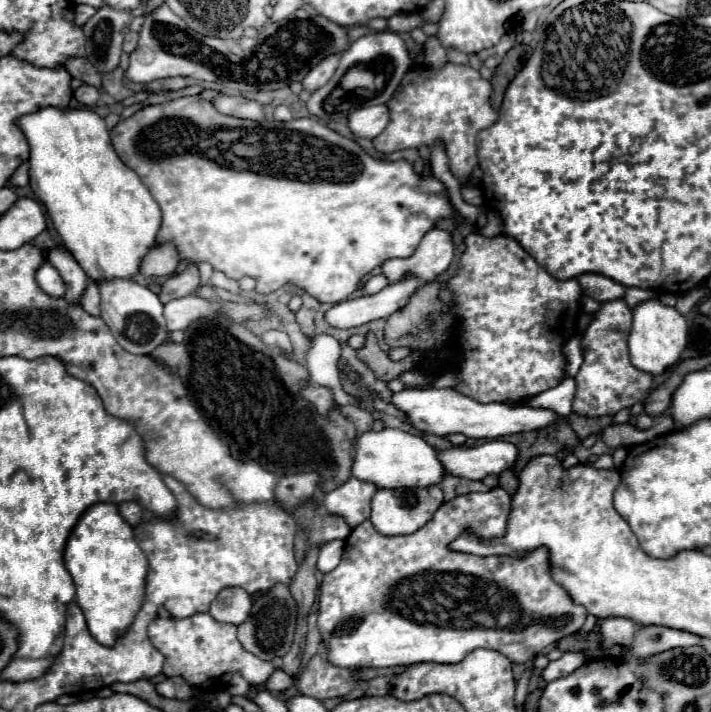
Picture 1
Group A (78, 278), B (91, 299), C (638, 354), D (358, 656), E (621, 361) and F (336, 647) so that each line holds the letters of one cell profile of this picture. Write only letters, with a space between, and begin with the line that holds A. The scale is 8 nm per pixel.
A
B
C
D F
E

